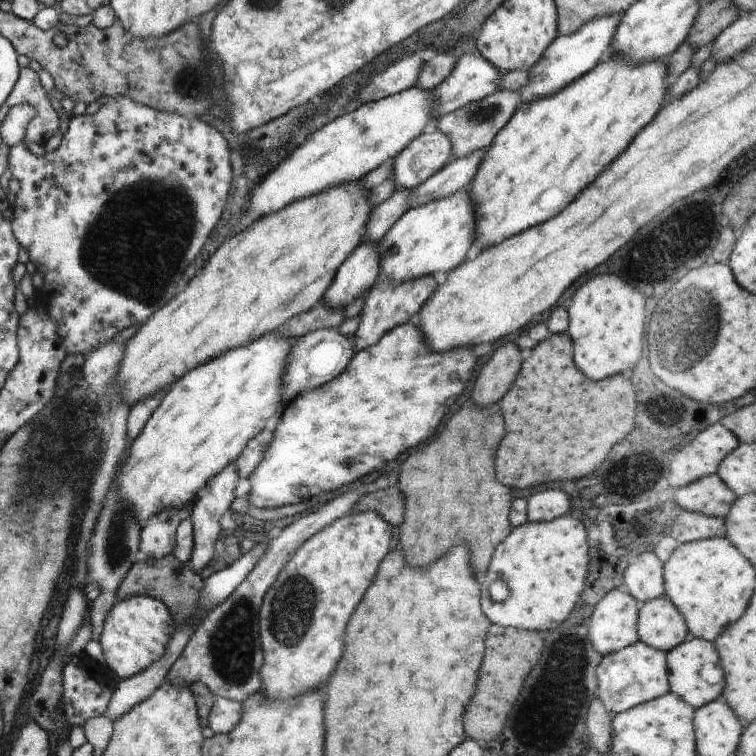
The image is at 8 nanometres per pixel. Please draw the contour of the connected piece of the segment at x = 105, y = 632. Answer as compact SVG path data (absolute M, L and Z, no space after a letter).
M134 595L120 601L116 600L112 609L108 611L108 615L105 617L98 640L106 659L105 669L120 679L128 679L144 671L152 662L158 661L165 654L170 636L175 631L176 627L173 624L168 608L155 597Z

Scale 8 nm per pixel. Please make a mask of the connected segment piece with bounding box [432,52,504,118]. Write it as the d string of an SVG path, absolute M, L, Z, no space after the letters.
M478 52L458 53L457 64L450 77L432 90L437 102L437 118L483 100L501 89L503 74Z

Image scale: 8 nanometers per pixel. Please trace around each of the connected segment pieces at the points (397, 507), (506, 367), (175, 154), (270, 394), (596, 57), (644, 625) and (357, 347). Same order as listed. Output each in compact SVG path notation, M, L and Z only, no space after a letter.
M398 484L385 490L373 489L357 503L355 511L374 511L398 530L404 517L404 494L399 490Z
M512 342L502 344L476 374L471 402L480 406L490 406L501 400L512 386L514 378L518 376L524 354Z
M123 95L110 97L110 100L101 105L100 110L94 114L75 113L69 121L62 144L52 152L38 157L31 154L24 143L10 147L9 169L12 171L12 177L20 183L20 190L8 202L7 208L14 237L28 251L30 262L36 265L36 269L44 278L44 294L48 300L47 312L57 323L66 350L70 354L87 354L112 341L123 330L148 321L166 305L166 302L174 298L180 289L178 282L196 259L212 228L218 224L222 216L229 194L232 168L228 160L230 149L218 130L196 118L186 119L175 113L158 111L133 102Z
M274 332L265 333L245 346L228 350L195 367L169 386L144 430L132 442L118 478L119 494L131 506L138 523L144 524L158 511L170 507L182 511L184 504L192 503L204 492L205 485L216 474L240 457L254 436L271 427L285 406L283 371L286 371L292 340Z
M601 15L586 22L577 32L570 35L559 34L552 45L545 51L543 58L530 70L530 83L518 91L521 104L552 95L563 87L591 72L610 54L615 31L618 29L622 15Z
M665 595L640 603L637 634L639 641L666 654L691 637L682 614Z
M380 275L379 280L370 288L369 294L365 298L365 304L360 314L362 320L353 336L354 353L377 344L384 334L407 323L422 308L422 304L428 300L428 296L434 292L436 280L438 277L427 275L395 285L387 277Z

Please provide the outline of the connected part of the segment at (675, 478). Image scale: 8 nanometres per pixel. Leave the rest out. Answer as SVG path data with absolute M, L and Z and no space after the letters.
M712 423L677 450L670 462L669 487L676 490L717 473L719 463L739 444L736 436L721 423Z

